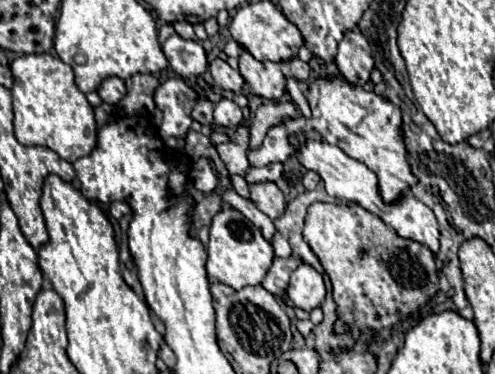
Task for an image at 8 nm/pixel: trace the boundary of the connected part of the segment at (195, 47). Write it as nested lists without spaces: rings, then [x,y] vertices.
[[[178,33],[170,35],[164,43],[162,43],[162,51],[168,57],[172,69],[184,77],[198,77],[206,71],[208,61],[206,61],[206,53],[204,47],[198,41],[192,39],[182,39]]]

